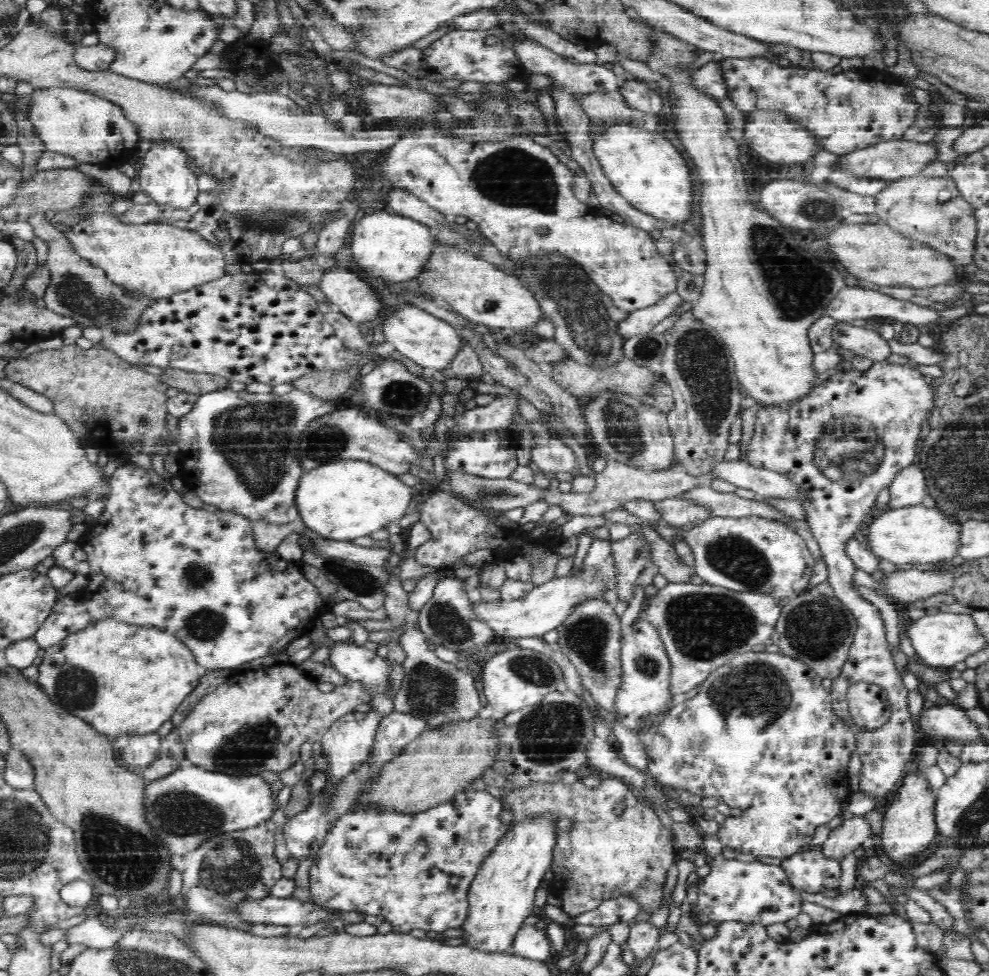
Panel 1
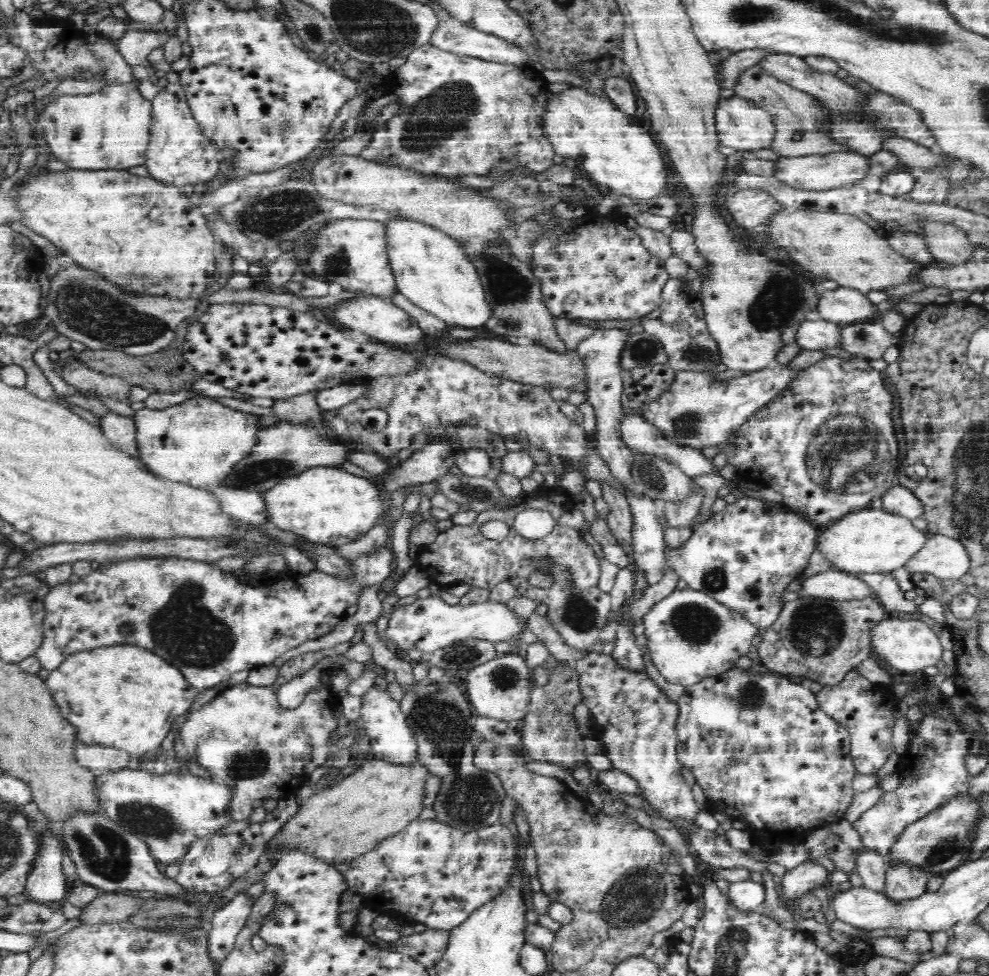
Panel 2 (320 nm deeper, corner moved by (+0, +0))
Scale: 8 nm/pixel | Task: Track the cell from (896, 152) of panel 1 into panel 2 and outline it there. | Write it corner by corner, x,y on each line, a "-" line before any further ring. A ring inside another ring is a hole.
850,150
830,152
827,154
812,154
804,157
781,157
778,161
778,174
776,178
794,188
805,190
827,190
832,188
842,188
858,184
870,176
872,163
870,156
862,155

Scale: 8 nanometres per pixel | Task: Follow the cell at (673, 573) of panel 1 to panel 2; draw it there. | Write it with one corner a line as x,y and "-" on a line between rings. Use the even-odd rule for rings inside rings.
602,484
602,497
609,504
610,514
606,516
608,526
618,544
633,546
634,513
629,505
628,497
616,489

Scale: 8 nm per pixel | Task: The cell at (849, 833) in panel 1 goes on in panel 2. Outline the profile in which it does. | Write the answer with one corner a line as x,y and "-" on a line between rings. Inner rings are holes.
810,857
803,863
787,870
783,876
782,892
786,903
792,904
795,897
803,895
815,887
827,887
831,872
818,862
813,862

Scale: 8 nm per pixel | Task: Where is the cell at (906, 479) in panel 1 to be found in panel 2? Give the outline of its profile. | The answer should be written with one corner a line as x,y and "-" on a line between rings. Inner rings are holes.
901,483
890,487
881,496
883,508
891,513
906,515
906,518
918,518
925,514
925,503
908,486

